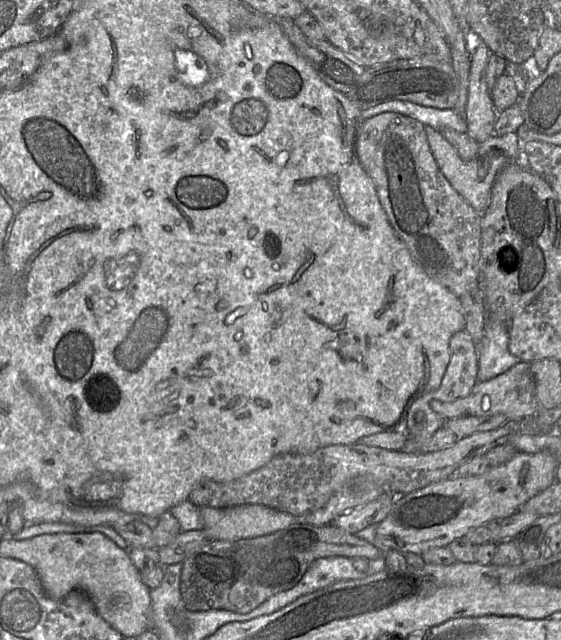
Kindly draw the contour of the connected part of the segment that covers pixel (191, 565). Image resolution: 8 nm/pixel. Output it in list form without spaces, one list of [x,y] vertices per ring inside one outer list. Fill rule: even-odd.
[[[297,522],[272,534],[240,540],[207,541],[182,562],[180,595],[184,607],[191,611],[223,609],[240,614],[249,613],[271,596],[289,590],[303,577],[317,559],[329,556],[374,560],[384,553],[373,544],[332,524],[314,526]]]

